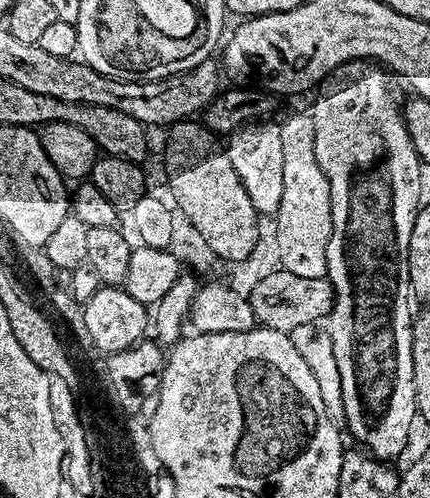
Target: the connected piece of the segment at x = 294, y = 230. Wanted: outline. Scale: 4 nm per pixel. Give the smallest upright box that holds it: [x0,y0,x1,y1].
[276,113,332,278]

